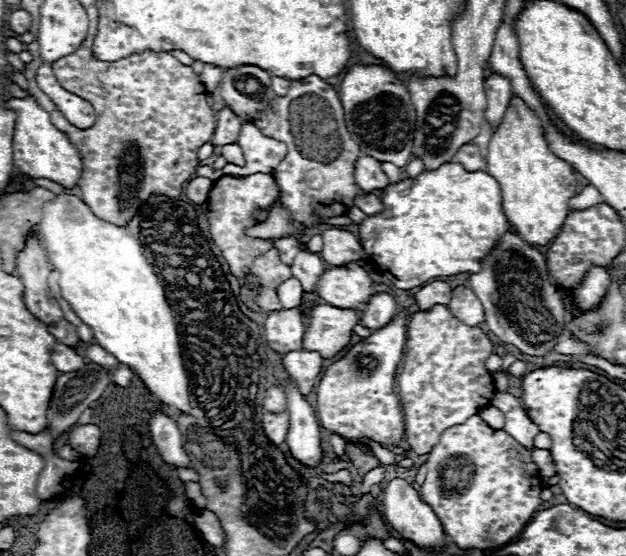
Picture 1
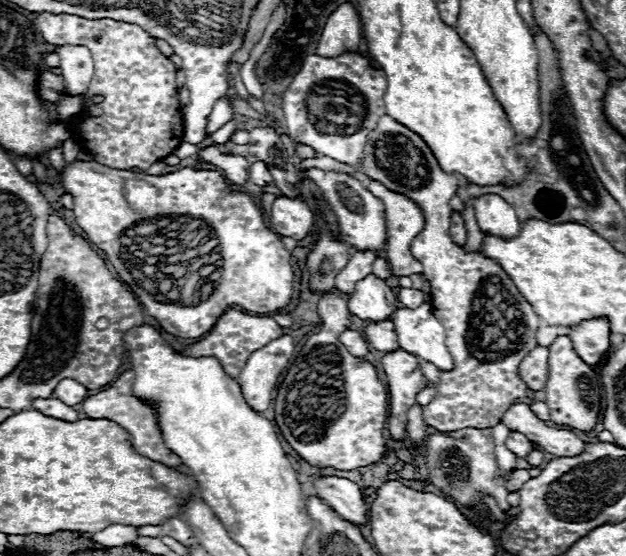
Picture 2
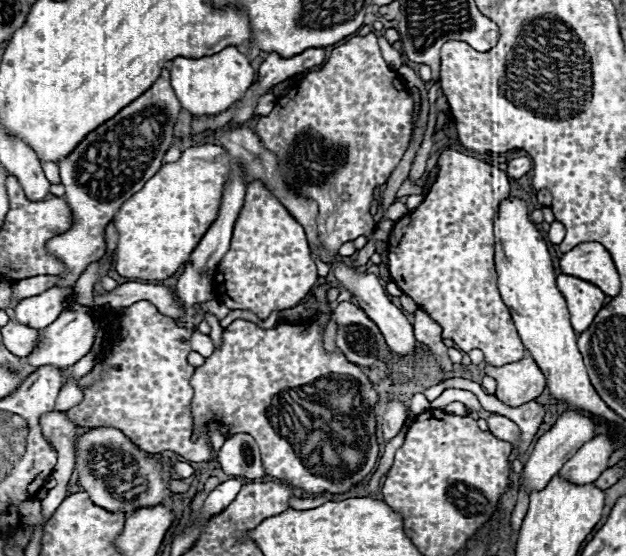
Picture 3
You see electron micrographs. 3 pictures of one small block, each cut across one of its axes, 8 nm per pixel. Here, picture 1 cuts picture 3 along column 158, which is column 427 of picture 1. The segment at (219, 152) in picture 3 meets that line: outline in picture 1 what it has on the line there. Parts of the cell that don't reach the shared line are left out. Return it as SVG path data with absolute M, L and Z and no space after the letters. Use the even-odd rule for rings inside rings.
M444 162L436 170L424 170L416 178L388 184L380 200L384 204L384 210L380 214L368 216L358 226L358 240L366 250L368 258L376 262L380 272L396 288L402 290L414 288L438 276L478 272L484 252L496 246L496 240L500 240L500 232L512 228L502 212L502 196L498 182L482 170L468 172L458 162Z

